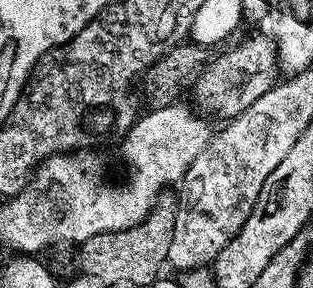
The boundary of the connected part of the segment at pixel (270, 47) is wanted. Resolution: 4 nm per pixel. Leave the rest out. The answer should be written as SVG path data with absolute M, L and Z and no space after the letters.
M265 32L258 33L255 37L240 42L223 57L215 56L211 60L206 70L196 79L192 90L195 101L193 104L211 118L229 119L240 115L240 111L248 111L248 107L252 107L256 99L268 95L268 91L272 91L272 87L278 84L279 80L276 43Z

